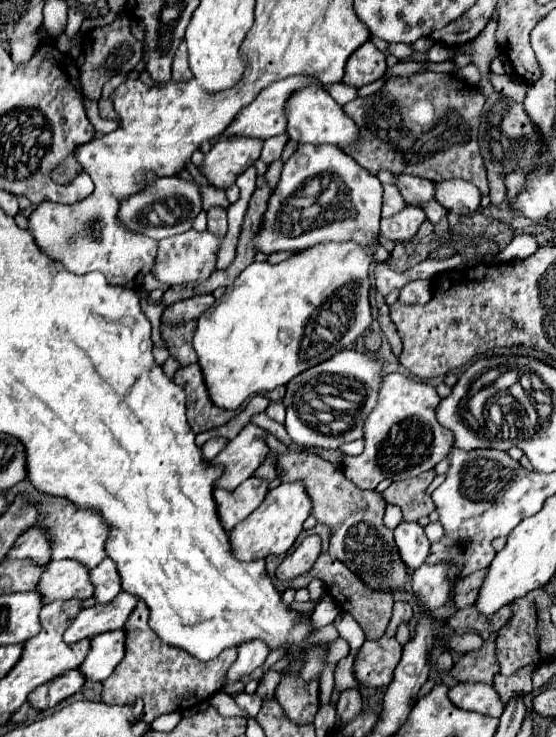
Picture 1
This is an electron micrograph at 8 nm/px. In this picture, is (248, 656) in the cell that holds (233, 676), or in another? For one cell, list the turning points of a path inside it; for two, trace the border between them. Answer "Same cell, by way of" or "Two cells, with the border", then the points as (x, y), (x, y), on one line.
Same cell, by way of (239, 668)

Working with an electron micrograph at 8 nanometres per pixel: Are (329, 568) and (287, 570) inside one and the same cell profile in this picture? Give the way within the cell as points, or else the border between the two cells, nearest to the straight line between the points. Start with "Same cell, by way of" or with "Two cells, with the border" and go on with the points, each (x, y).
Two cells, with the border (277, 579), (283, 581), (293, 580), (311, 570), (311, 567), (317, 562), (322, 551), (322, 539), (319, 535)

